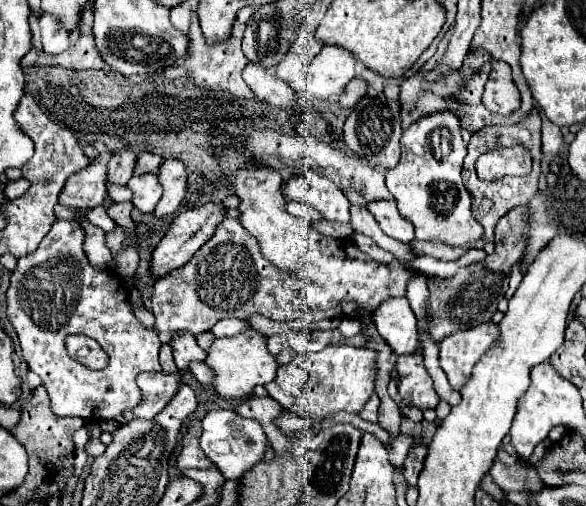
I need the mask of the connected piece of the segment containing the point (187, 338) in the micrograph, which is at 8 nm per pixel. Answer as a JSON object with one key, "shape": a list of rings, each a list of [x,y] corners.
{"shape":[[[190,331],[174,333],[174,337],[170,339],[170,345],[172,345],[172,351],[174,351],[172,355],[174,355],[178,369],[188,371],[190,361],[204,361],[206,359],[206,351],[198,347],[196,337]]]}

